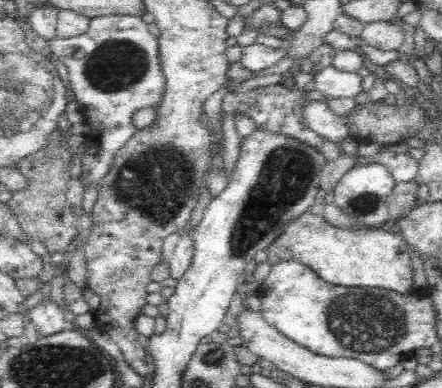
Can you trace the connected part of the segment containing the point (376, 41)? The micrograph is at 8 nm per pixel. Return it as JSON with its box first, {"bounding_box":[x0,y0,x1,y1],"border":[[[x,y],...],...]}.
{"bounding_box":[359,21,403,52],"border":[[[391,21],[369,22],[363,27],[359,39],[381,52],[399,51],[403,44],[403,28]]]}

